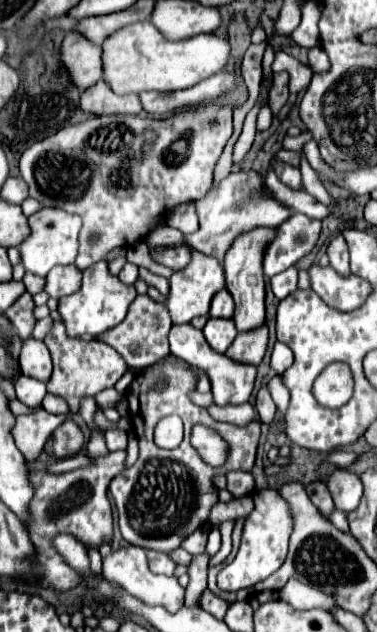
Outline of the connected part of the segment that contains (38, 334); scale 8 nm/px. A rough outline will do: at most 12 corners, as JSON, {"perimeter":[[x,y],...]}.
{"perimeter":[[43,318],[35,324],[33,338],[43,340],[53,328],[53,318]]}

